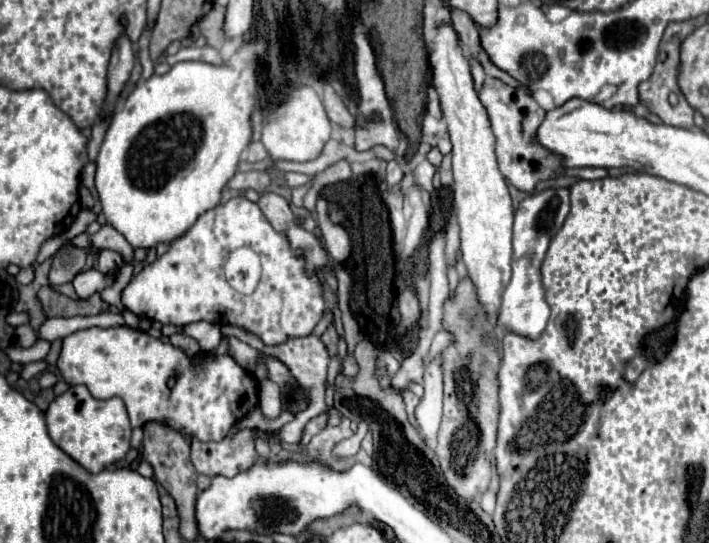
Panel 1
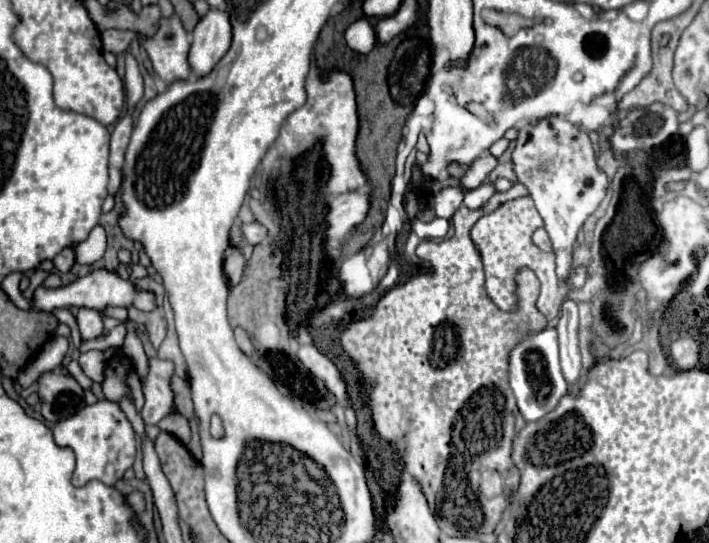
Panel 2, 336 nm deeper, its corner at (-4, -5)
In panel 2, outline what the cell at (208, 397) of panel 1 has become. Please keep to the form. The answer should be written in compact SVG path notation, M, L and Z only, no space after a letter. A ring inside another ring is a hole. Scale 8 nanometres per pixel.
M114 358L108 362L104 372L102 390L108 400L118 402L122 396L130 396L130 390L126 386L126 374L130 372L132 364L128 358Z

